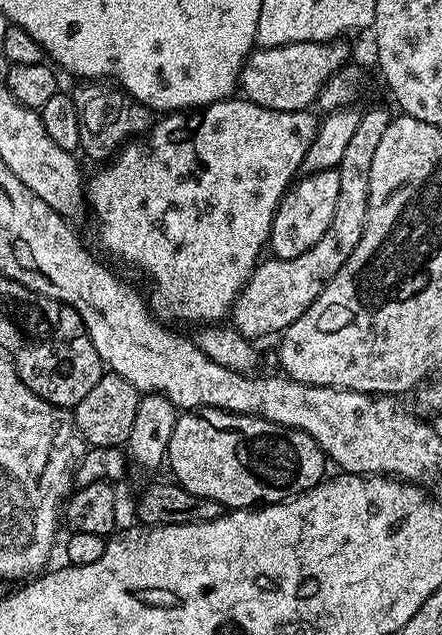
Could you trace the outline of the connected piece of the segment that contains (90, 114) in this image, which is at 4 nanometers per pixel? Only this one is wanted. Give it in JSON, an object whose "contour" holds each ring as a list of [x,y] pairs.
{"contour":[[[105,79],[88,80],[79,85],[78,89],[73,89],[72,95],[80,114],[80,142],[83,153],[99,156],[102,162],[106,162],[115,155],[119,142],[129,142],[149,133],[152,127],[151,109],[141,104],[132,94]]]}

